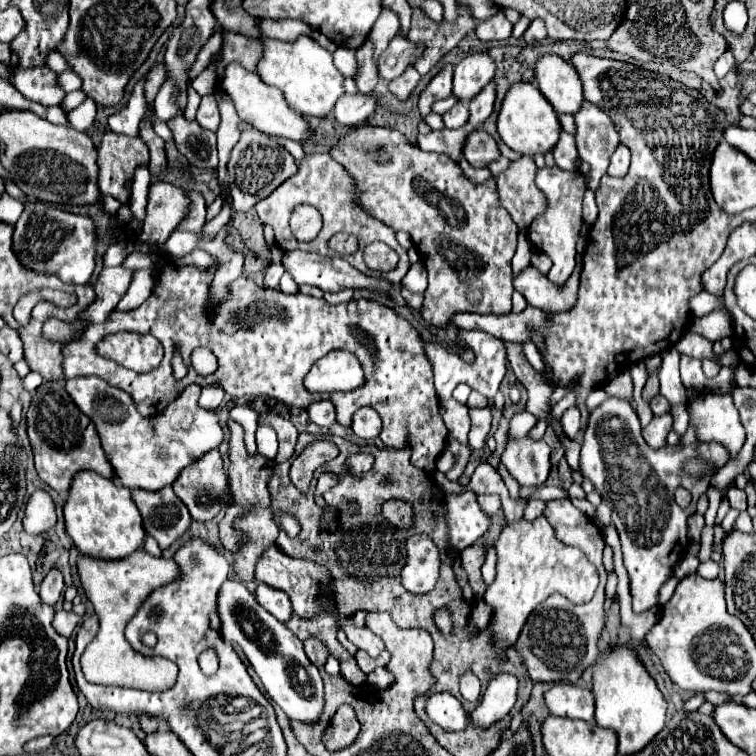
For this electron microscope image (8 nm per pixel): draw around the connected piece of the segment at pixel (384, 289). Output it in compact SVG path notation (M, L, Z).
M283 251L283 257L281 257L281 265L285 267L285 271L289 271L295 279L297 285L303 285L303 283L309 283L309 285L317 285L321 287L323 291L341 291L341 289L369 289L369 287L375 287L379 289L381 293L389 293L391 285L385 283L383 279L375 279L375 277L367 277L367 275L361 275L361 271L357 271L347 259L343 257L323 257L323 255L317 255L317 253L307 253L307 251Z

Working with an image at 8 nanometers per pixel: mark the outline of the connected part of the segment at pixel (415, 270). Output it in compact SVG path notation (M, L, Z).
M421 261L411 265L409 273L403 279L403 285L409 287L413 293L423 293L425 291L425 287L427 287L427 271L425 271L425 265Z

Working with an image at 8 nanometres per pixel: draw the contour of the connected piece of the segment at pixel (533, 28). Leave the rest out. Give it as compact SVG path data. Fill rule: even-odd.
M533 21L531 25L529 25L529 29L527 29L527 33L525 33L525 43L529 43L529 45L537 45L537 43L541 43L543 39L547 37L547 31L545 31L545 25L543 25L543 21Z

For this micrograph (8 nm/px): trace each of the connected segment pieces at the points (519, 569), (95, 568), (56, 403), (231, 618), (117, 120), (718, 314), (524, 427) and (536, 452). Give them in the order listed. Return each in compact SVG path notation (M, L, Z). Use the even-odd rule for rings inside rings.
M543 515L535 521L521 519L517 523L505 525L495 543L495 551L497 577L493 585L487 587L483 599L495 609L493 623L489 625L489 629L495 633L499 649L515 645L517 635L525 625L529 613L549 595L559 591L573 603L587 603L597 589L599 575L593 563L581 549L557 541L553 527Z
M137 549L129 559L105 563L103 559L85 559L79 555L79 577L89 601L99 617L99 631L81 655L81 669L87 681L103 685L133 687L145 691L167 691L175 685L177 665L165 657L143 657L133 651L125 639L124 630L139 611L143 601L159 587L181 577L181 569L173 559L155 559L143 549Z
M43 381L43 385L33 393L33 401L31 401L31 407L27 409L27 433L29 433L29 439L31 439L31 445L33 445L33 455L35 455L35 469L39 473L39 477L49 485L53 487L55 491L59 493L67 493L69 487L71 487L71 481L73 481L73 475L79 473L79 471L95 471L107 479L115 479L115 473L113 473L113 467L111 463L107 461L105 457L105 451L101 447L101 439L97 435L97 429L93 425L93 421L89 417L85 417L77 405L73 403L73 399L67 395L63 383L49 383L49 381Z
M225 581L217 595L217 613L221 619L221 635L237 643L259 675L269 697L287 713L291 721L315 725L325 707L325 691L319 669L307 659L301 641L269 611L265 611L253 593L239 581Z
M141 79L135 85L127 107L121 109L121 113L115 113L115 115L109 117L109 129L111 131L123 133L123 135L129 135L129 137L139 137L139 123L141 123L141 117L147 111L147 103L145 103L145 97L143 97L143 83L145 83L145 79Z
M727 309L723 311L713 311L707 317L695 319L693 317L693 325L689 325L689 331L699 333L711 341L719 341L723 337L733 335L733 319L727 313Z
M523 411L523 413L517 413L515 417L513 417L513 427L511 427L511 431L513 431L513 435L525 435L525 433L529 433L535 425L537 425L537 417L535 415L531 415L531 413L527 413L527 411Z
M507 433L501 461L521 485L541 485L549 475L549 447L543 439L513 439Z

